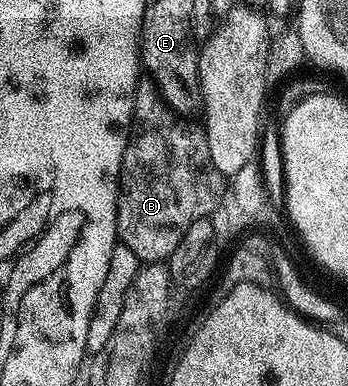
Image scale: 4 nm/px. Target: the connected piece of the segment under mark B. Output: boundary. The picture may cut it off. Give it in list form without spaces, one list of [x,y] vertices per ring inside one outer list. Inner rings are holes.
[[[142,78],[136,84],[136,97],[132,111],[132,127],[128,145],[122,154],[120,167],[120,191],[116,193],[116,234],[119,243],[130,246],[144,264],[159,264],[167,261],[178,250],[182,234],[194,226],[194,222],[211,217],[222,202],[226,192],[225,177],[220,175],[210,158],[208,137],[199,127],[191,128],[188,122],[177,116],[160,96],[156,83]]]

